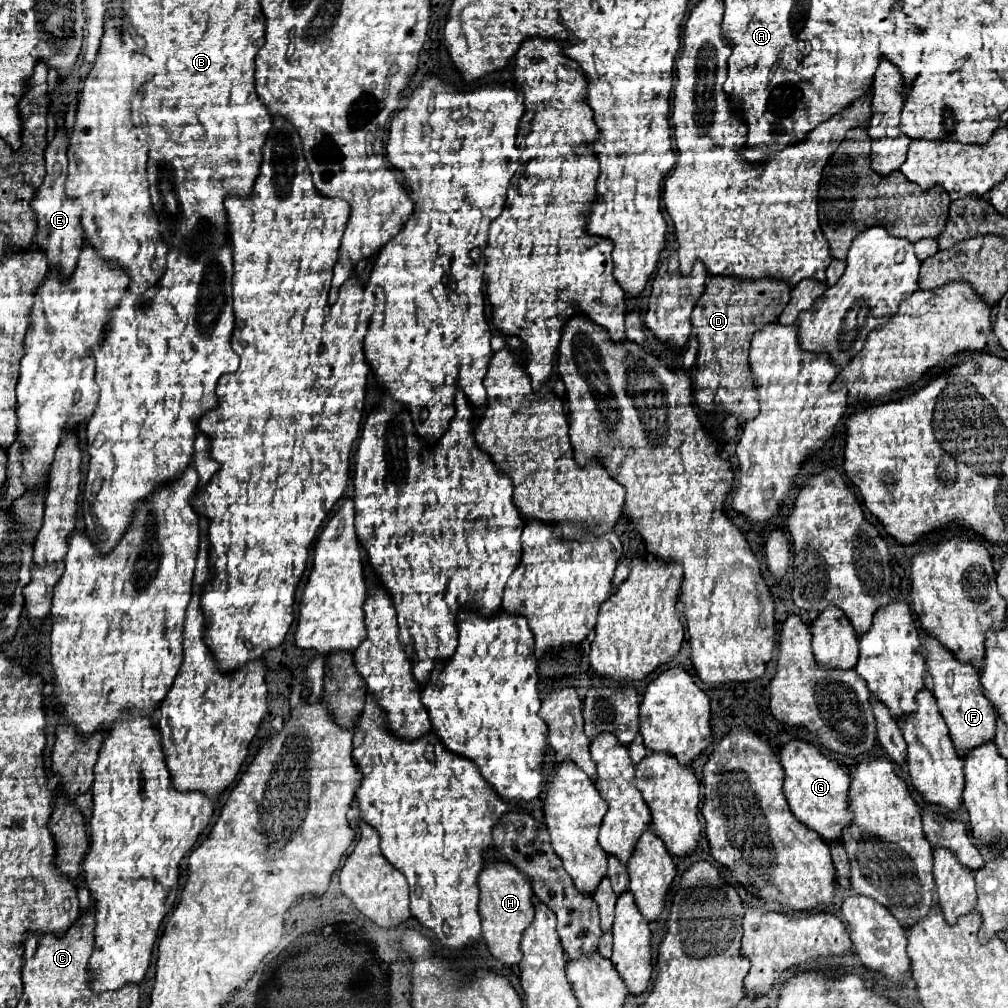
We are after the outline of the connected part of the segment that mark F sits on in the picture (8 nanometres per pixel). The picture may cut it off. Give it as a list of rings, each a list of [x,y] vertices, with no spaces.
[[[928,632],[922,634],[920,642],[922,642],[922,648],[926,650],[926,666],[934,682],[932,692],[938,700],[940,714],[950,730],[950,736],[958,754],[960,756],[968,754],[968,750],[972,750],[974,746],[980,746],[980,742],[992,740],[996,734],[996,726],[994,726],[996,714],[994,714],[992,702],[984,696],[984,688],[980,684],[980,670],[972,666],[970,662],[956,660],[956,656],[950,650],[946,650]]]

